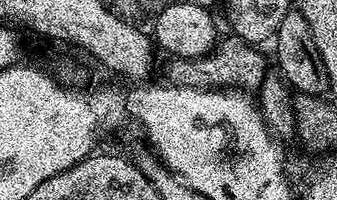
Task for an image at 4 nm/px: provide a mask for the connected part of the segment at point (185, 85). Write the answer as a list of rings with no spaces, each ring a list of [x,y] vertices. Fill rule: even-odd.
[[[231,33],[225,34],[216,46],[202,57],[191,59],[190,57],[169,58],[164,67],[163,82],[169,87],[181,87],[182,89],[235,89],[245,93],[255,92],[262,85],[266,72],[264,55],[259,46],[247,43],[242,37]]]

